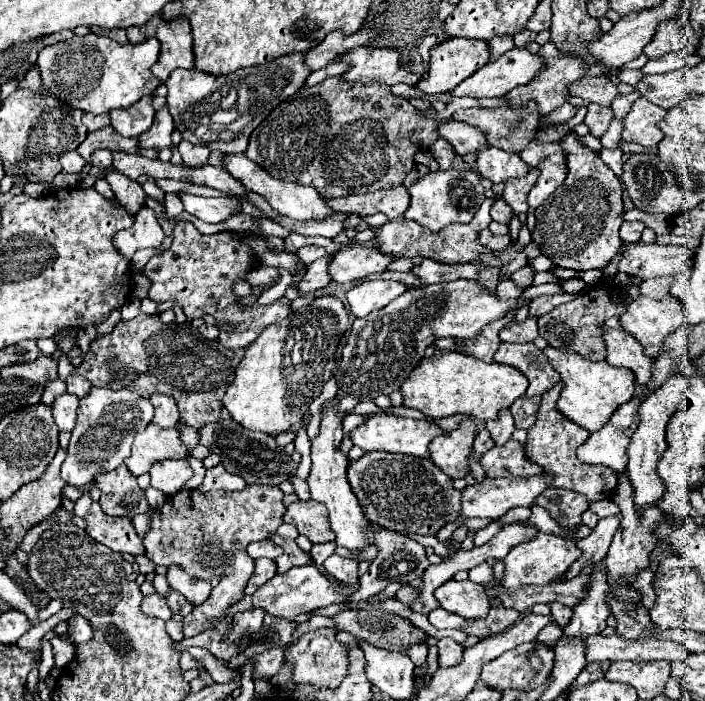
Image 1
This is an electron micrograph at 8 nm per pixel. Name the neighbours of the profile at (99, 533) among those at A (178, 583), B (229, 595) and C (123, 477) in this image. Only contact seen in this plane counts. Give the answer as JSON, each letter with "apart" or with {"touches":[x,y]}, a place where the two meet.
{"A":"apart","B":{"touches":[143,545]},"C":{"touches":[110,514]}}

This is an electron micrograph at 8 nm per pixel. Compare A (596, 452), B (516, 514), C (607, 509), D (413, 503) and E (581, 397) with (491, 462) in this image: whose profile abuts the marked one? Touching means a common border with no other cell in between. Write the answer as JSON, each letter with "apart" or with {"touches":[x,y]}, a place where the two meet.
{"A":"apart","B":"apart","C":"apart","D":"apart","E":"apart"}

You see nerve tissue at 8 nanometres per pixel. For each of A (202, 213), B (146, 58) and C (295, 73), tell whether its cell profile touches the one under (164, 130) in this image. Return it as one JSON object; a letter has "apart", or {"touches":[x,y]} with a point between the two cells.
{"A":"apart","B":"apart","C":{"touches":[171,116]}}

